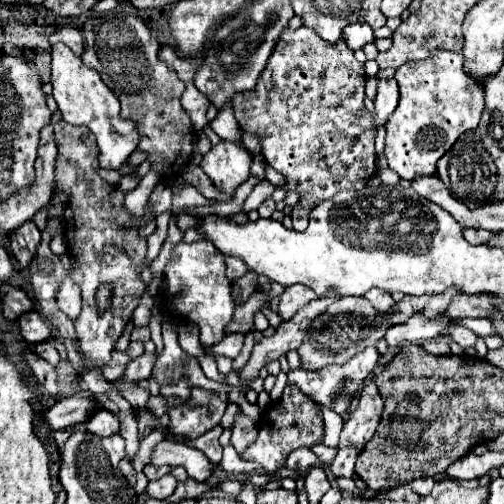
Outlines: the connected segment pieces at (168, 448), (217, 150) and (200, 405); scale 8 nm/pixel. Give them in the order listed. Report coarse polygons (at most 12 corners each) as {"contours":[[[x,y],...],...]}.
{"contours":[[[163,440],[151,464],[183,466],[197,482],[215,464],[201,450]],[[221,142],[201,168],[217,190],[233,196],[251,176],[251,152]],[[193,388],[187,400],[151,396],[171,434],[199,438],[225,412],[225,394]]]}

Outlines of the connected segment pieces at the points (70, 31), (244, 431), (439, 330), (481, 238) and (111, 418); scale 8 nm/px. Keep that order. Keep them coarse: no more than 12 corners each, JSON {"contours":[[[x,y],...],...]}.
{"contours":[[[77,28],[51,34],[51,44],[63,42],[77,56],[83,54],[83,36]],[[235,416],[231,444],[243,454],[255,442],[259,428],[249,416]],[[411,316],[405,324],[387,330],[389,348],[405,342],[431,340],[453,320]],[[465,228],[463,234],[471,244],[485,244],[493,232]],[[97,410],[85,428],[97,436],[119,432],[119,418]]]}

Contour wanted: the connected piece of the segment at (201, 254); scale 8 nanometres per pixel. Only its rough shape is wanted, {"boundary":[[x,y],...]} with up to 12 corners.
{"boundary":[[209,240],[179,242],[165,268],[165,302],[225,338],[235,302],[225,258]]}

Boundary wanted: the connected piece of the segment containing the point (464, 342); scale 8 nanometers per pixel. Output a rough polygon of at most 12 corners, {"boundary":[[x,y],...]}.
{"boundary":[[461,324],[451,338],[465,350],[477,344],[477,334]]}

